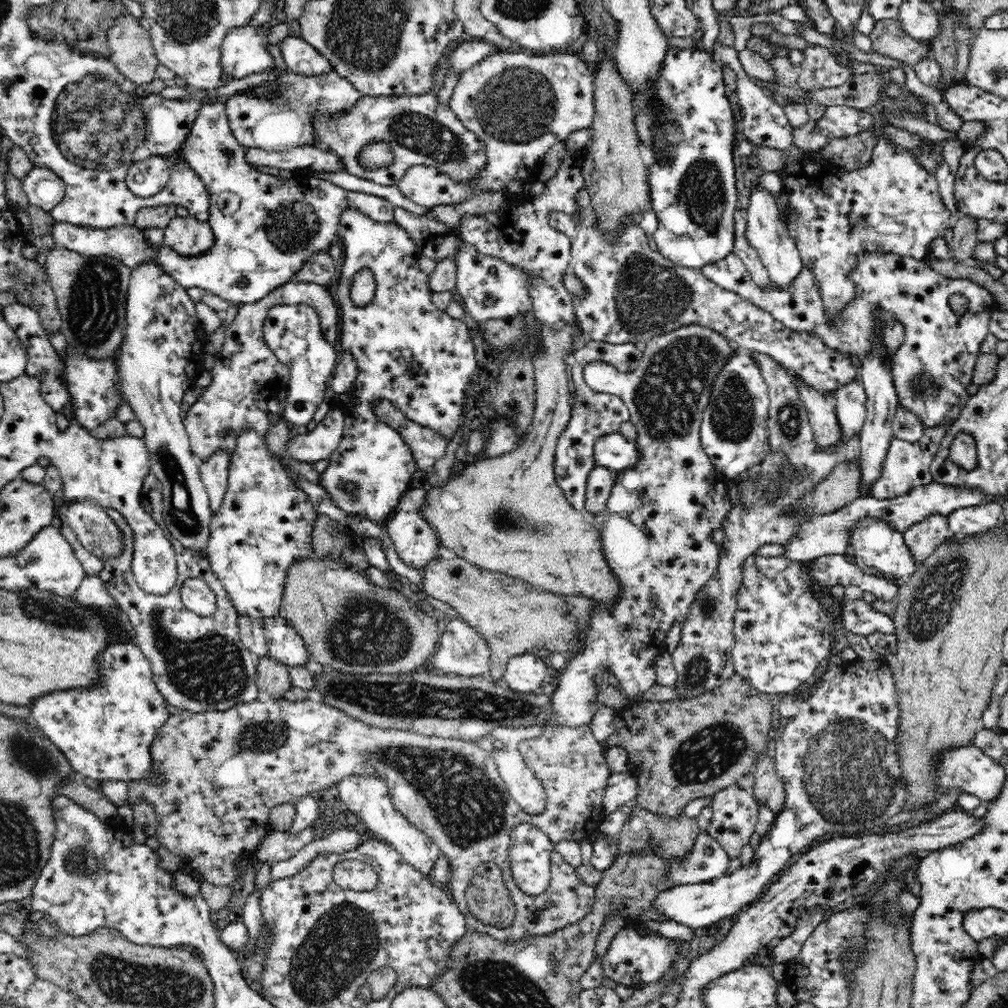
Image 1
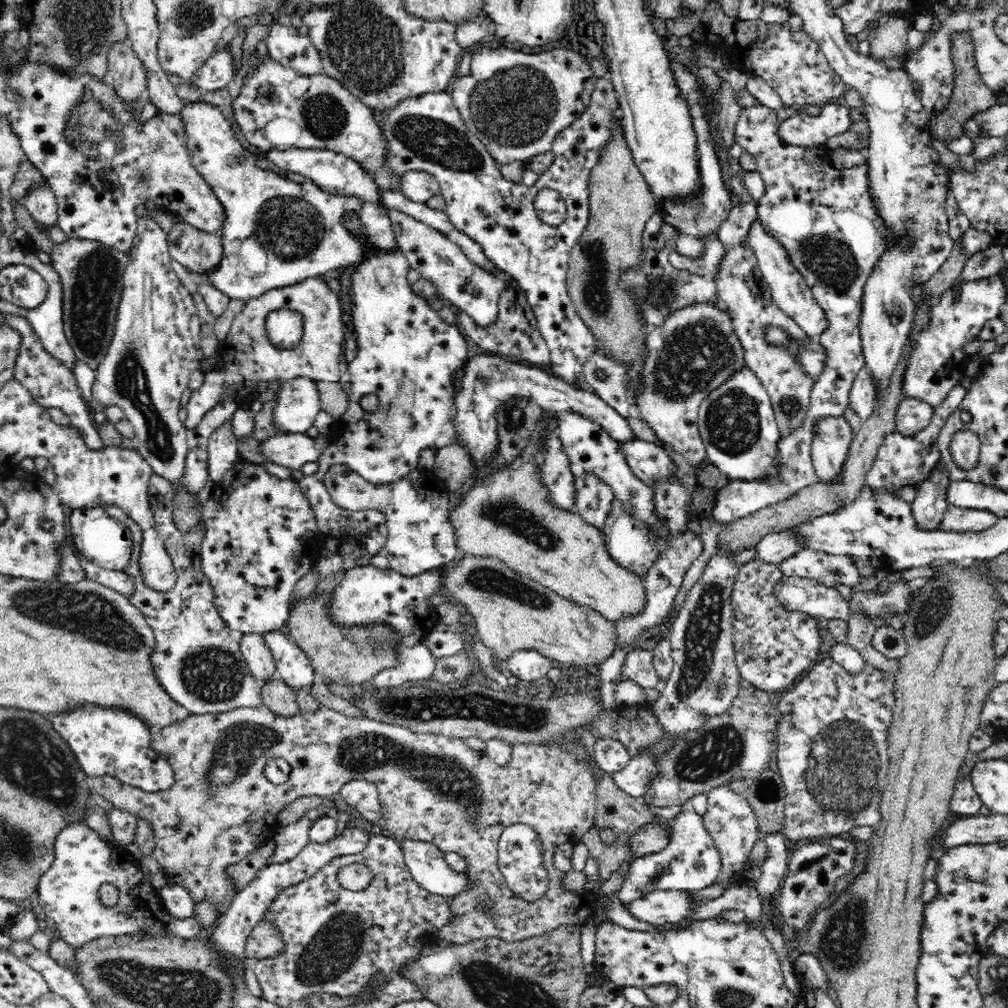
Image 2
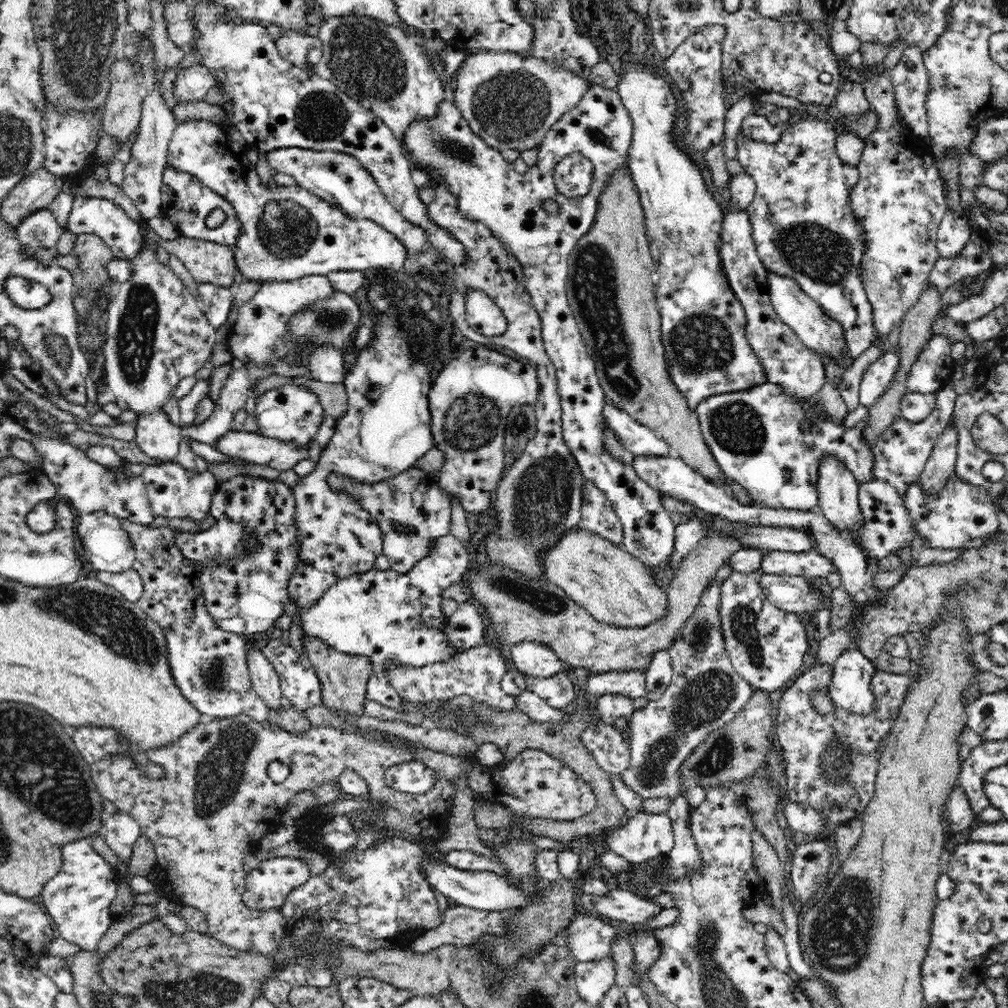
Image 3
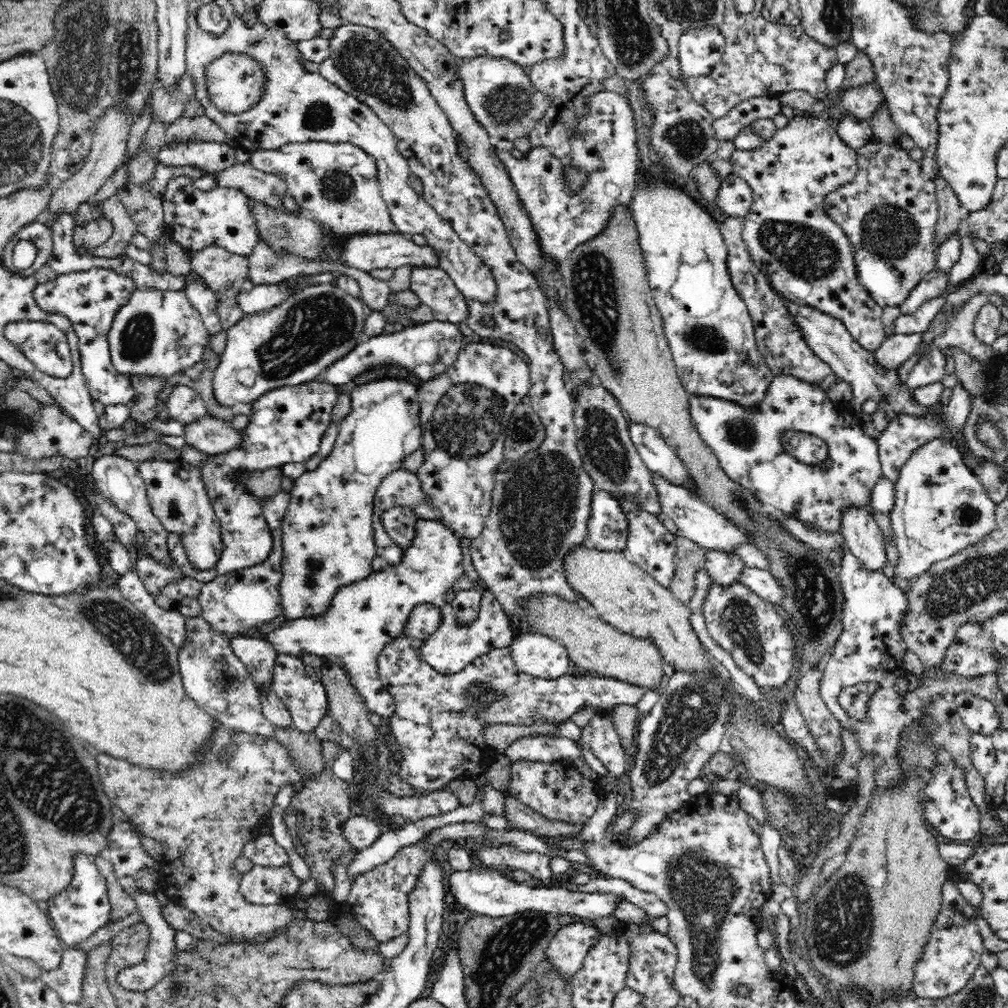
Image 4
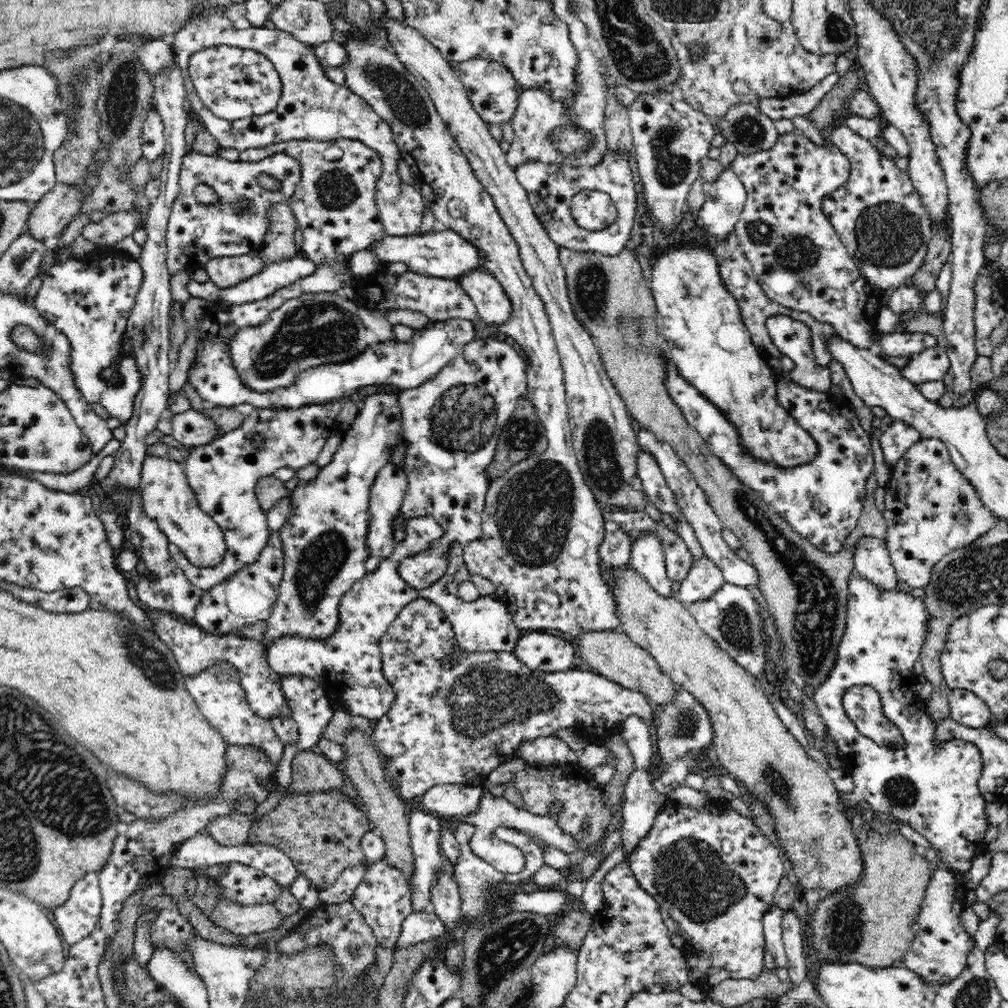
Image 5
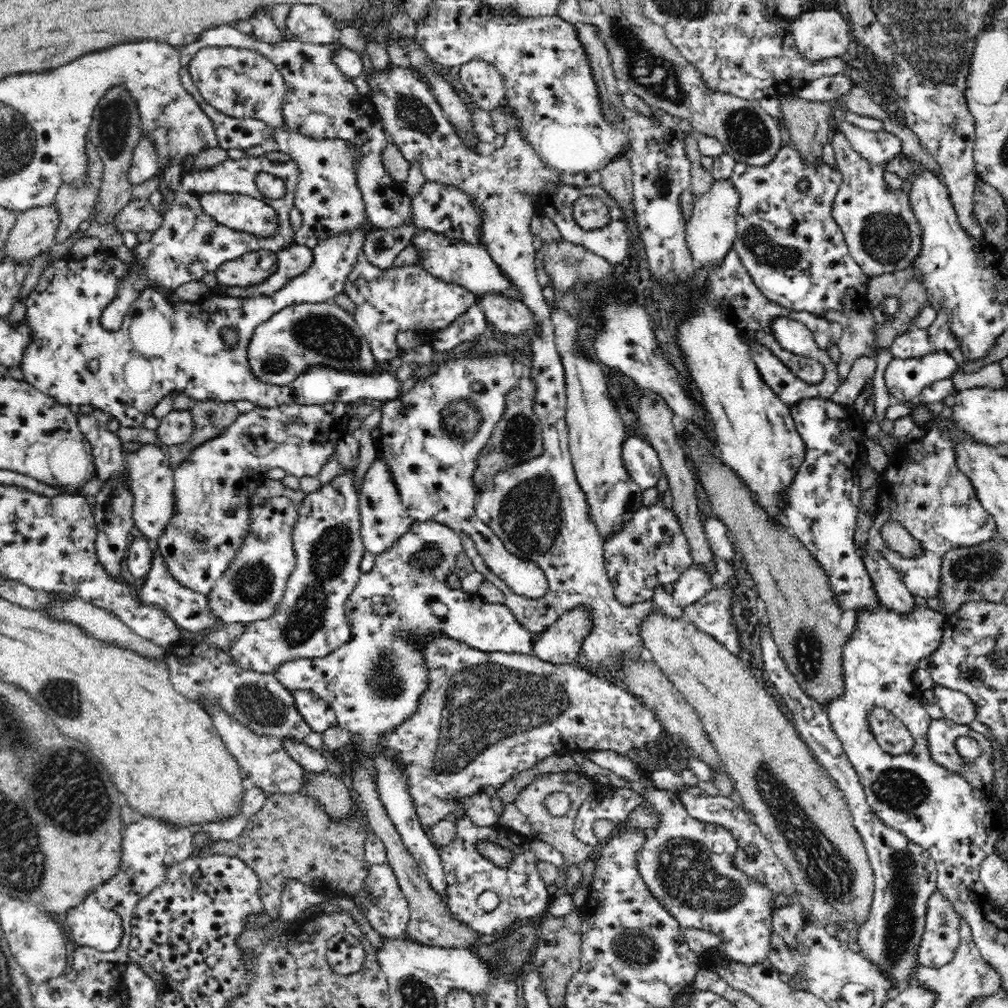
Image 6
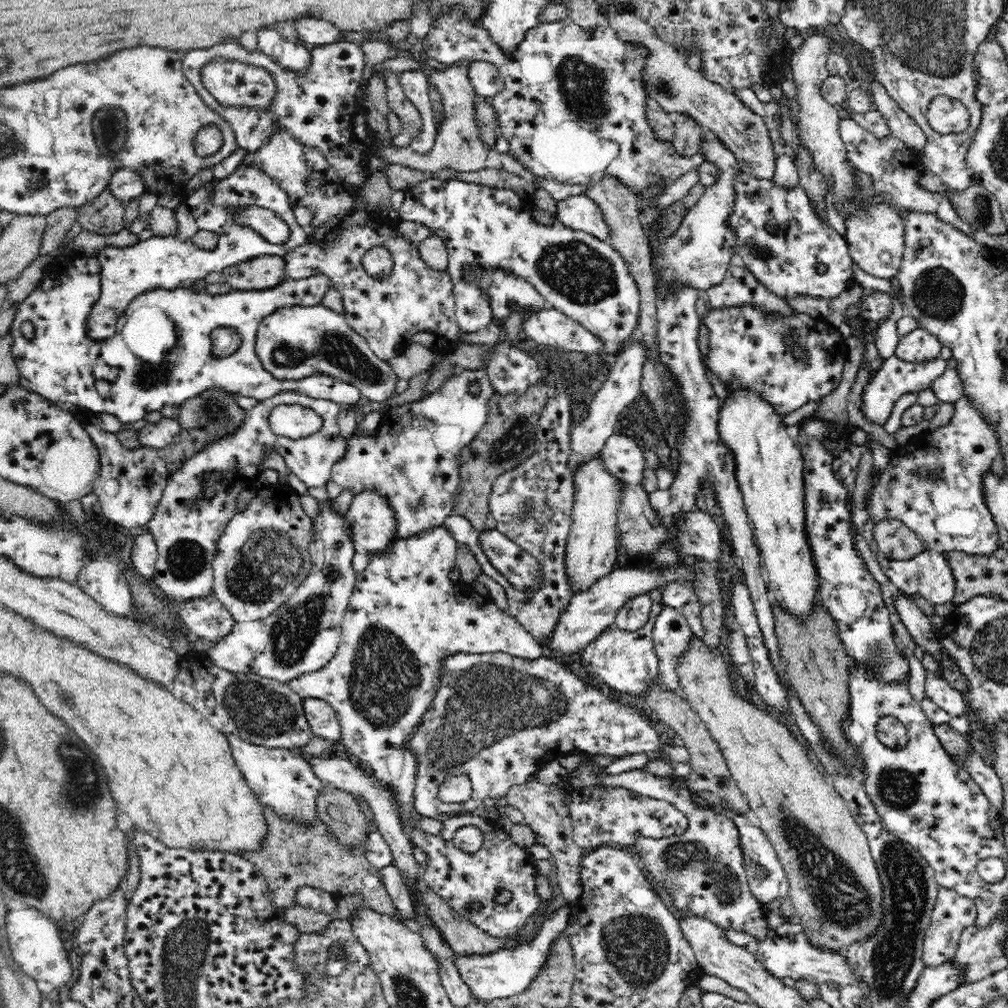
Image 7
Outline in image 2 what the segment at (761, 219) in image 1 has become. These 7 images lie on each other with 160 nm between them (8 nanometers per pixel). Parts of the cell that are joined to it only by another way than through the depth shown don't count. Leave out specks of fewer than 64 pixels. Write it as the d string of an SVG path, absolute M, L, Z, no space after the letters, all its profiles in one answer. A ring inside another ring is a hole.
M758 216L753 220L746 236L743 238L743 245L754 251L758 262L758 270L770 287L770 294L774 299L774 304L778 305L778 308L786 313L791 320L794 320L795 324L800 325L808 338L818 338L828 326L825 312L813 297L813 292L806 284L806 281L803 280L802 275L791 265L786 249L782 248L778 241L774 240L774 237L770 237L766 233L758 220Z

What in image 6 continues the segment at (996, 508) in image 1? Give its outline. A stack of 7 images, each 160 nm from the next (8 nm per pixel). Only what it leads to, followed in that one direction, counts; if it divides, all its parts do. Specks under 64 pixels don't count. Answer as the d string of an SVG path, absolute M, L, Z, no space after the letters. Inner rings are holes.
M947 430L927 431L921 439L912 440L895 450L881 474L876 516L867 538L867 546L882 553L898 571L907 589L924 599L936 598L941 588L941 562L946 551L972 547L997 536L994 517L982 507L974 485L957 464L955 444ZM886 520L895 520L920 542L924 550L908 558L892 551L882 539L880 530Z

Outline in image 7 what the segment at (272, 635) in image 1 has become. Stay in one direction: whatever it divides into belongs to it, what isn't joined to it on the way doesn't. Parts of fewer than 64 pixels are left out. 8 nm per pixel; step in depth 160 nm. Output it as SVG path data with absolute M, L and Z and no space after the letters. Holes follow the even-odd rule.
M306 697L303 699L303 709L312 733L332 742L336 747L341 742L342 736L341 726L332 706L326 701Z

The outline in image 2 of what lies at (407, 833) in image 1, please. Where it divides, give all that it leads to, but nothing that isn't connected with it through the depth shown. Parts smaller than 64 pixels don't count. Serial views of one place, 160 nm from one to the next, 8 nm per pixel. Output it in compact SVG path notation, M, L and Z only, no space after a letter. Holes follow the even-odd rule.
M351 780L339 791L352 810L357 812L374 826L376 832L379 831L378 822L382 820L382 805L378 800L378 789L374 783L367 780ZM398 838L403 850L406 866L413 879L424 889L439 897L451 898L467 891L469 876L464 872L452 870L445 861L444 853L436 845L428 841L415 841L414 839Z

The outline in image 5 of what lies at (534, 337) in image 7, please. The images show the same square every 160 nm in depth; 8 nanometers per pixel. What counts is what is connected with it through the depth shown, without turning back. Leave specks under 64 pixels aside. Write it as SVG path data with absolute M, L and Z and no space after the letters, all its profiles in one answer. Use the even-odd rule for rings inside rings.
M474 270L459 278L459 284L470 295L479 318L489 325L504 325L513 313L509 295L501 283L485 270Z

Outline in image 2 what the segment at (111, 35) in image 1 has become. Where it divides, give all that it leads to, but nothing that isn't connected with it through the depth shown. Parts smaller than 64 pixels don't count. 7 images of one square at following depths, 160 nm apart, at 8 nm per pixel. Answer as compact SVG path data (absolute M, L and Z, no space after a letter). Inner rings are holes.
M128 40L113 45L108 54L108 79L122 101L139 98L146 90L146 69L134 53Z

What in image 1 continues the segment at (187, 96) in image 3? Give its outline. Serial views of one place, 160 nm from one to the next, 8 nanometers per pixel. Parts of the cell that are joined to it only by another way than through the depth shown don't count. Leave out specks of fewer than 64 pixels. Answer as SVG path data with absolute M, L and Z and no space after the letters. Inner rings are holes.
M242 26L230 29L221 45L222 73L235 79L266 71L274 65L268 52L270 29Z

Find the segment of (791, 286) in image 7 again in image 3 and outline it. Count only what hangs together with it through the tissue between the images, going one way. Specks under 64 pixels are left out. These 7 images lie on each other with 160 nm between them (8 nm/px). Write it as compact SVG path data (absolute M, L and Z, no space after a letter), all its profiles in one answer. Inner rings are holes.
M814 120L814 152L788 152L788 146L761 143L738 133L737 159L744 172L756 183L756 196L745 208L750 219L754 248L759 261L775 276L790 277L806 296L821 306L824 314L833 318L845 330L845 343L852 358L868 350L877 339L872 305L862 284L862 225L854 220L848 194L859 179L857 167L848 166L838 158L835 149L836 131L826 120Z

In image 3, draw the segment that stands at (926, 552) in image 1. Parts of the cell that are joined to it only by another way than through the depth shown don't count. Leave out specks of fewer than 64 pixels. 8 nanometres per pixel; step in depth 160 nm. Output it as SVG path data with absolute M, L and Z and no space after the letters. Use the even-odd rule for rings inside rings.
M951 420L938 436L919 482L926 492L940 492L955 474L958 435Z

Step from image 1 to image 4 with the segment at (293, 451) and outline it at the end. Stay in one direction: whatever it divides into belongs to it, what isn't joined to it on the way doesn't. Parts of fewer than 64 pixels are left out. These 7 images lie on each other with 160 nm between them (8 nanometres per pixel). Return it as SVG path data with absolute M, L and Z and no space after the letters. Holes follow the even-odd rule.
M206 414L198 422L184 424L184 438L188 445L206 454L226 454L228 450L234 450L242 442L241 431L234 429L227 420Z

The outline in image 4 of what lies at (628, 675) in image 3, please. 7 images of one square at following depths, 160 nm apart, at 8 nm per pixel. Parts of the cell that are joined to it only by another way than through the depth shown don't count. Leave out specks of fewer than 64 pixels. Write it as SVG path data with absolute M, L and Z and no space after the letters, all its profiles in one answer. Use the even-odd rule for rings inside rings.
M419 605L410 614L402 636L386 644L377 658L377 671L381 683L394 697L395 711L390 717L392 736L400 750L396 773L401 779L411 785L416 791L415 796L442 789L451 780L460 776L474 776L488 770L492 760L497 756L494 748L490 746L489 737L484 730L494 724L502 725L530 725L540 724L535 722L538 718L545 718L548 723L557 724L567 721L576 714L584 704L606 712L617 704L635 705L645 694L645 690L636 685L610 677L576 678L576 676L560 676L555 679L536 678L531 674L522 672L514 662L509 647L490 650L483 654L475 664L465 666L460 672L445 675L431 664L419 657L421 642L434 636L442 620L440 609L433 605Z

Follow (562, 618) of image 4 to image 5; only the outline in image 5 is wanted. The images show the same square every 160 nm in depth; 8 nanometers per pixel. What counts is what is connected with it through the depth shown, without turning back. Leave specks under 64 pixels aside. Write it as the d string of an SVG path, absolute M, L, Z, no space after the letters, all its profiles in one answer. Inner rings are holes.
M622 630L586 632L582 633L581 637L575 638L575 642L573 639L571 641L575 646L579 646L580 658L590 664L594 672L602 674L620 686L646 695L655 708L673 701L676 685L671 678L662 672L660 665L646 649L632 642Z

